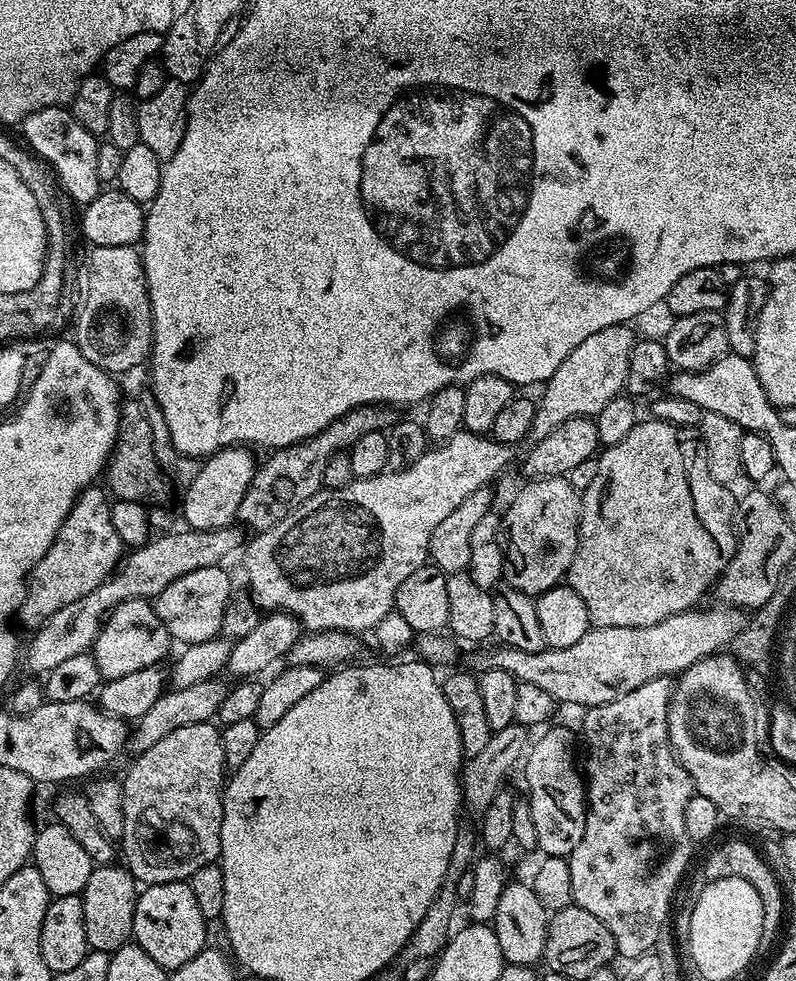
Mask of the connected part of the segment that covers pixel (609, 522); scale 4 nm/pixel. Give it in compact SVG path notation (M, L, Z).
M647 418L648 420L641 419L635 426L634 430L630 430L630 434L626 434L626 438L622 438L622 442L617 444L607 445L599 453L598 456L598 474L594 474L594 482L590 482L590 486L585 492L582 493L580 502L580 541L578 542L578 550L574 554L574 562L570 562L570 570L566 577L568 587L573 588L578 594L578 598L582 598L582 602L586 602L588 607L588 619L595 627L605 628L606 626L654 626L654 622L662 622L666 618L670 618L674 614L682 614L683 612L695 609L696 604L704 595L713 591L714 585L719 581L721 574L726 570L730 556L730 540L728 544L728 528L730 532L730 525L733 523L736 515L736 501L737 497L732 496L733 489L731 487L714 482L714 478L710 478L710 470L706 462L706 454L704 453L704 445L698 435L695 427L681 428L679 424L673 424L671 419L658 420L655 418Z

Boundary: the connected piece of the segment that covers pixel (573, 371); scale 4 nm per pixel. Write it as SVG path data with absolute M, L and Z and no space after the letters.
M615 324L606 326L606 330L598 330L598 334L590 334L590 338L566 354L566 362L554 370L542 388L545 398L552 400L551 427L557 428L562 422L570 422L570 418L579 416L595 418L610 398L625 391L626 374L637 339L637 333L628 324Z

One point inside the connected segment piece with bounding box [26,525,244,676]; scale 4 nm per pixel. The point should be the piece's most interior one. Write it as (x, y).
(147, 571)

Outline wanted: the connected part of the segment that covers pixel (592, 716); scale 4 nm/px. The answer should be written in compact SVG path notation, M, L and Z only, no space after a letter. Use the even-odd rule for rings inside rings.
M659 676L614 702L587 709L584 715L584 740L588 743L586 776L586 830L582 842L567 857L570 879L574 881L574 902L587 910L614 934L616 951L631 962L647 956L660 940L664 923L669 923L668 907L676 892L680 875L688 868L694 842L688 837L684 807L694 795L692 779L677 760L670 744L668 711L674 684Z

